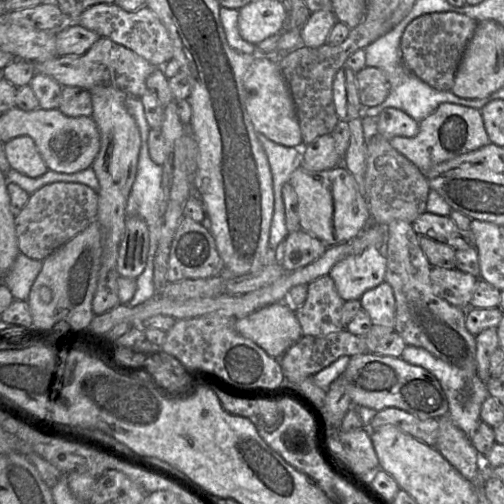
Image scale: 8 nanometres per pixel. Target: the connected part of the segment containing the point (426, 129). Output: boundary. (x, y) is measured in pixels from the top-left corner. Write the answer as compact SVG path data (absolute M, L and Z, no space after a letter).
M443 103L419 122L419 131L414 137L391 137L389 144L412 162L425 176L435 165L477 150L490 143L484 127L481 110L462 105Z

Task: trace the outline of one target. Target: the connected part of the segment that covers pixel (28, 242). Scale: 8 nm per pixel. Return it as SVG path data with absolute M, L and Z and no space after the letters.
M53 182L41 187L30 195L26 205L15 216L15 230L20 252L32 259L43 261L54 250L72 239L96 220L98 201L98 193L82 183Z

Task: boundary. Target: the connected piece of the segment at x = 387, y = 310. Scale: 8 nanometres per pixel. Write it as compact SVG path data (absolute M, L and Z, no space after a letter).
M384 281L367 290L360 298L362 308L370 316L373 325L395 327L396 303L392 287Z

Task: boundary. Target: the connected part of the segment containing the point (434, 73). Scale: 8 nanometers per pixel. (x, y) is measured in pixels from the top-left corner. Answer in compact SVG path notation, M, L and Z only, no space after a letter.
M434 12L414 19L400 41L404 65L423 82L439 91L451 91L463 53L476 29L477 21L456 12Z

